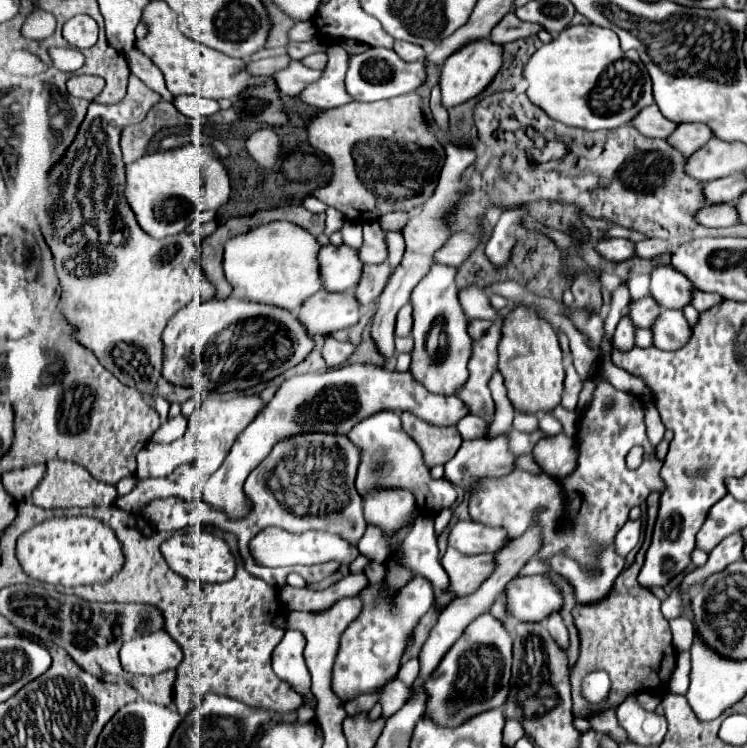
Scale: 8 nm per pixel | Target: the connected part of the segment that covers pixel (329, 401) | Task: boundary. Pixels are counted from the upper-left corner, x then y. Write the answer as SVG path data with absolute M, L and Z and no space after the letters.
M347 364L323 374L301 374L285 380L275 392L273 400L255 416L255 420L239 434L225 462L217 472L211 474L207 482L207 494L203 500L227 514L233 520L241 520L251 512L251 500L243 492L247 476L259 466L263 458L271 452L273 444L299 432L333 432L347 434L351 426L379 410L409 410L411 414L427 420L435 426L457 424L469 414L467 404L459 396L439 396L423 388L409 372L391 372L373 364Z

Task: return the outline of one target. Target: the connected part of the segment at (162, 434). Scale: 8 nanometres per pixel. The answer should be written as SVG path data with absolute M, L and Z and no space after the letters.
M177 416L173 420L167 420L155 434L153 434L151 440L154 442L175 442L179 438L183 438L187 432L187 418L183 416Z

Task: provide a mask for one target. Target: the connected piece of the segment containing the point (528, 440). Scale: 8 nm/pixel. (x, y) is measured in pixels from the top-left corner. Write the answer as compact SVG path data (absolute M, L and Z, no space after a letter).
M507 430L507 440L509 440L509 448L511 448L511 452L517 456L517 454L529 454L531 452L531 448L535 446L535 442L539 440L539 438L543 438L545 434L541 432L541 430L537 430L535 434L523 434L523 432L517 432L517 430Z

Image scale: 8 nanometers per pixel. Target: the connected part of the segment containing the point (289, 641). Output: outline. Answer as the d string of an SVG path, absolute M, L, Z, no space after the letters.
M287 630L283 640L273 652L273 670L279 678L289 682L299 694L309 696L309 670L303 660L303 650L305 650L305 636L299 630Z

